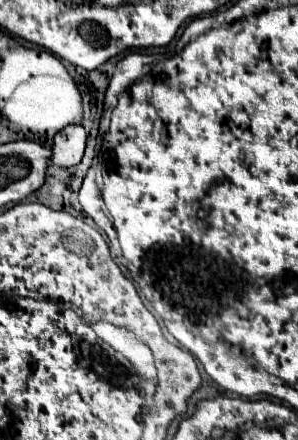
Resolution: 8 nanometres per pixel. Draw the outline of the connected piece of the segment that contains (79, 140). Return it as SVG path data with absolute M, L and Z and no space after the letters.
M69 125L55 135L53 165L73 167L81 161L85 151L85 129L81 125Z

